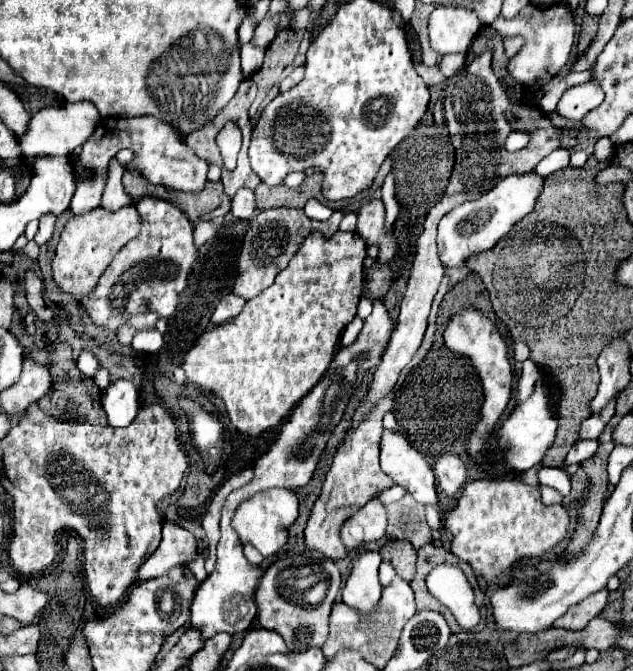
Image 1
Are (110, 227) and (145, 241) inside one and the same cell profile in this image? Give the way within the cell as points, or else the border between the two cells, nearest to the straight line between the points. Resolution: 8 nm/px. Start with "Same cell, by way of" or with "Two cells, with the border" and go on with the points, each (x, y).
Two cells, with the border (99, 282), (104, 270), (110, 265), (110, 262), (113, 262), (116, 254), (132, 238), (135, 238), (140, 233), (141, 220), (134, 202)

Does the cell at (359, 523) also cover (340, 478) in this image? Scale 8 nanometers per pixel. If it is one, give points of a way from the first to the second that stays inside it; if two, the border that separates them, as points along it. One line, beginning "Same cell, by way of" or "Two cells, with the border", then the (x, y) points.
Two cells, with the border (341, 530), (342, 526), (345, 524), (345, 521), (349, 520), (357, 511), (360, 511), (360, 508), (363, 508), (371, 500)

